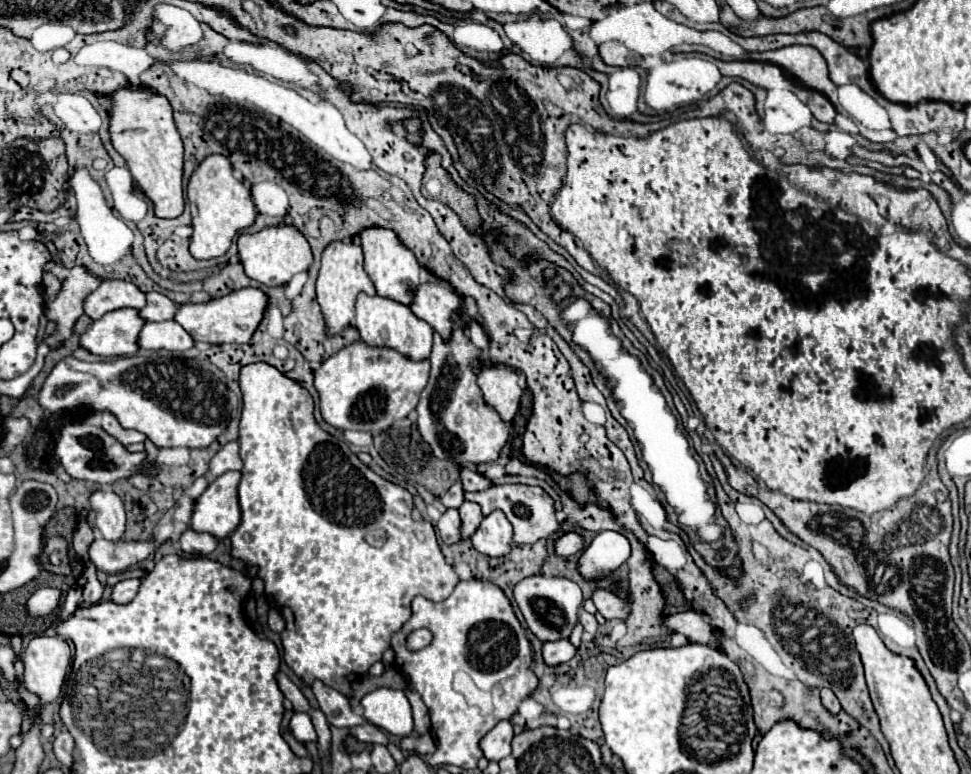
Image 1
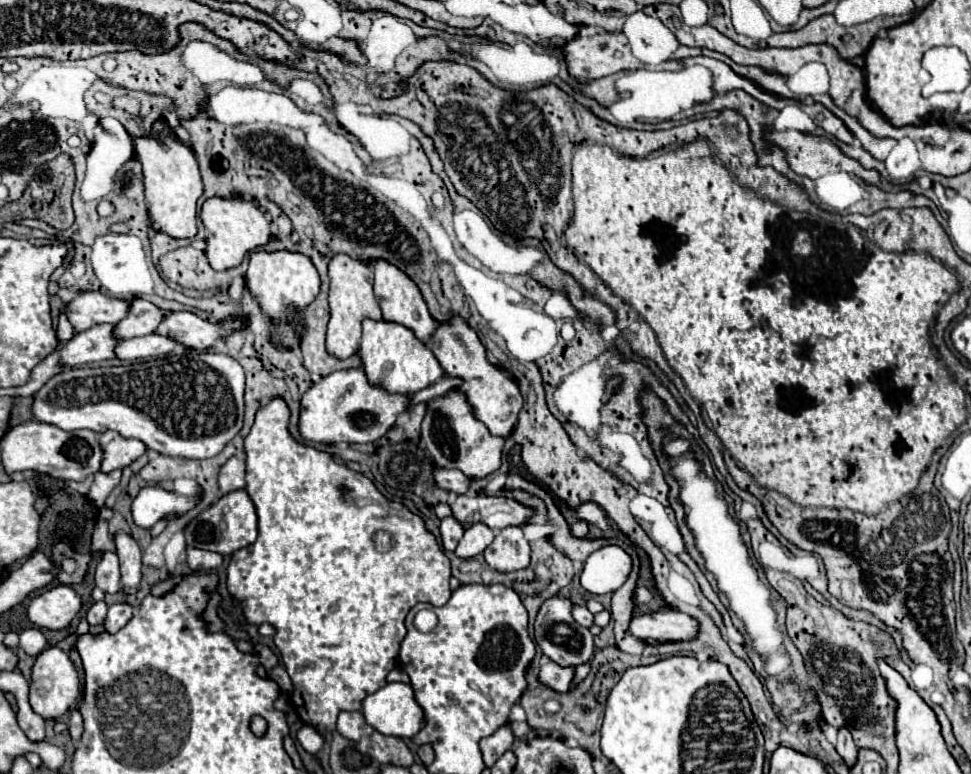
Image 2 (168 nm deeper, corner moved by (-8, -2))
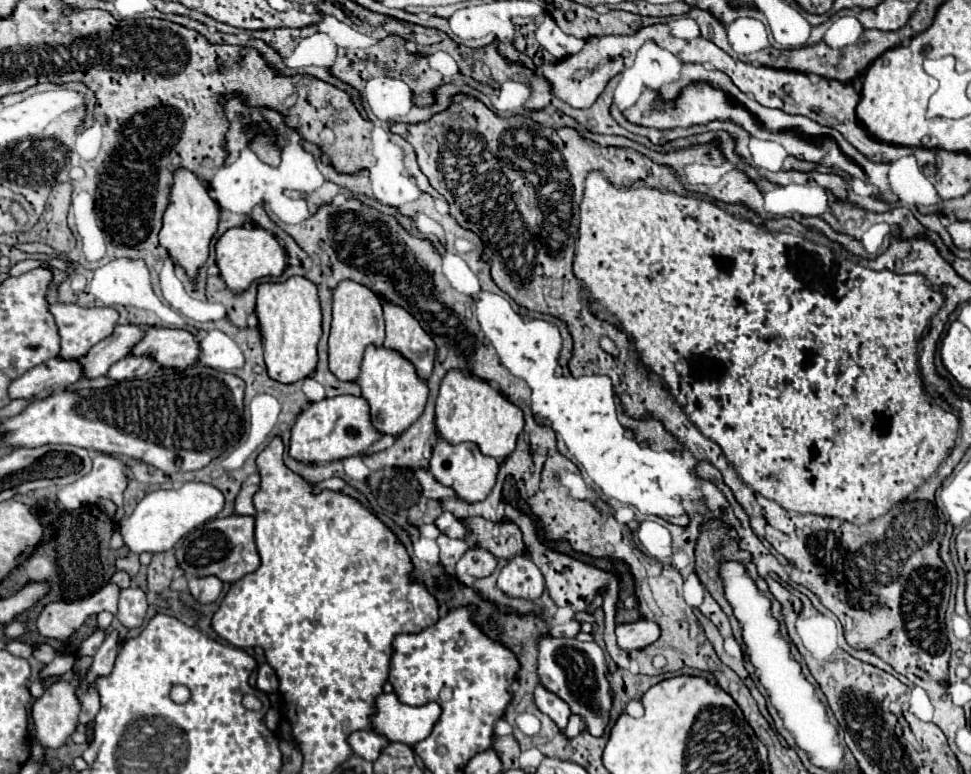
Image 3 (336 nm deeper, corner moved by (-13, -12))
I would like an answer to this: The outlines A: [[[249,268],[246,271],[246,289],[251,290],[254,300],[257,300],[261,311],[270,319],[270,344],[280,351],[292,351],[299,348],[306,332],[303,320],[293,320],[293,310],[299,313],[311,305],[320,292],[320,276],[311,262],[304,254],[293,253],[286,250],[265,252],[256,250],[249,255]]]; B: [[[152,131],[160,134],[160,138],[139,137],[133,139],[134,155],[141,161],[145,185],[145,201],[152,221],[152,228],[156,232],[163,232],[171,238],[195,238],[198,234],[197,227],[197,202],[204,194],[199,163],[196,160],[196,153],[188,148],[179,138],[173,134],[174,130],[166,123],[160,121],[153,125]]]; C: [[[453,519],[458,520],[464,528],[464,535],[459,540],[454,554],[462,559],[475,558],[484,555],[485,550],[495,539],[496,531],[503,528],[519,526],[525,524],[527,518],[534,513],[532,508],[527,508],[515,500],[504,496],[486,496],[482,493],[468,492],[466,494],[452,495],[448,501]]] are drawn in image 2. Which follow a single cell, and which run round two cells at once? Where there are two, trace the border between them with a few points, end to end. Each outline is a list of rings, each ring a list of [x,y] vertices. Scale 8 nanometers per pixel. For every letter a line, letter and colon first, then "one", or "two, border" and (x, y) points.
A: one
B: one
C: two, border (464, 529), (474, 523), (481, 522), (495, 531)

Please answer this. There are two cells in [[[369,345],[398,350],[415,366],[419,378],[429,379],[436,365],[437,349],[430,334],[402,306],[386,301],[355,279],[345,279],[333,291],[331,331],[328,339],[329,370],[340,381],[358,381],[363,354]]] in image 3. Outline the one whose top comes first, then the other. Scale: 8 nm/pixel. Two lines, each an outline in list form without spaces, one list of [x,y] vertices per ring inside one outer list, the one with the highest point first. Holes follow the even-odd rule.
[[[345,279],[333,291],[331,331],[328,339],[329,370],[340,381],[358,381],[363,354],[369,345],[381,346],[385,340],[383,297],[355,279]]]
[[[383,299],[385,320],[385,348],[398,350],[403,358],[408,358],[415,366],[419,378],[429,379],[436,365],[437,349],[430,334],[410,312],[402,306]]]

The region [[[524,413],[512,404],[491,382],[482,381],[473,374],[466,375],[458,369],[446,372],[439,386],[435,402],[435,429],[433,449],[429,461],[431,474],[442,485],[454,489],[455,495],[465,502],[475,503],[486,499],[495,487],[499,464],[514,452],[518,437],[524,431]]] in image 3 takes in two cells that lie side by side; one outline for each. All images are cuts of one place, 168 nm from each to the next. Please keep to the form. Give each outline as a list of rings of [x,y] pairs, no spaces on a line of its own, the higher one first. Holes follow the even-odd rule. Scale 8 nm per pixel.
[[[451,369],[444,375],[435,402],[435,429],[436,434],[448,442],[472,442],[478,445],[482,454],[496,458],[500,464],[514,452],[524,425],[522,410],[493,383],[482,381],[473,374],[466,375],[458,369]]]
[[[436,434],[429,461],[429,470],[438,482],[450,486],[450,489],[454,489],[455,495],[459,499],[475,503],[486,499],[495,487],[499,462],[494,457],[482,454],[478,445],[474,445],[472,442],[452,444],[442,438],[441,435]]]

